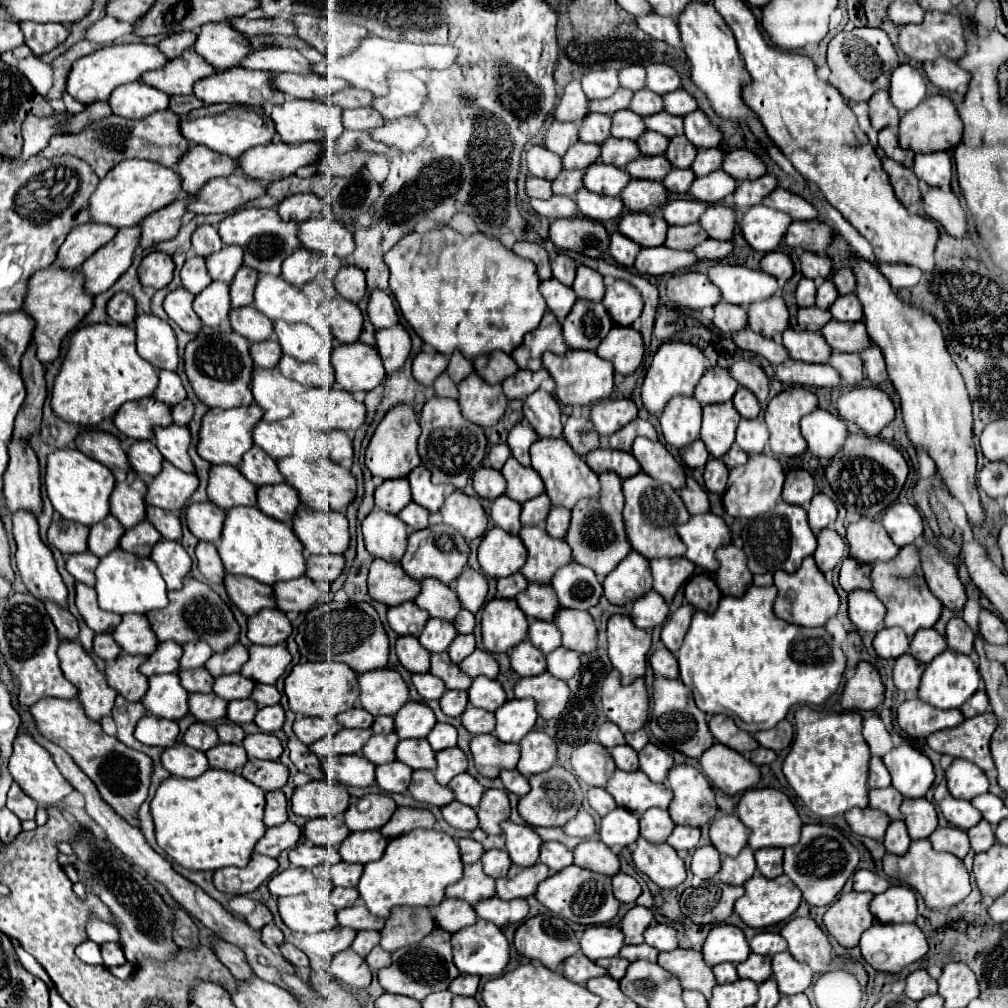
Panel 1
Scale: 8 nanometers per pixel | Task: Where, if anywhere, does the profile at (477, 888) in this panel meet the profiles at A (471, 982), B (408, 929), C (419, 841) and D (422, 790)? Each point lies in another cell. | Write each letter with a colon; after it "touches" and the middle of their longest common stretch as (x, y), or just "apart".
A: apart
B: apart
C: touches (454, 882)
D: apart

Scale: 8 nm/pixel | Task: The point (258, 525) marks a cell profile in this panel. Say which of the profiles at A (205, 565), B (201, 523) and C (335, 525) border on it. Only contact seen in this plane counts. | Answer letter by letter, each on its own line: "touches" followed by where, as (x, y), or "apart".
A: touches (219, 557)
B: touches (222, 527)
C: touches (296, 536)

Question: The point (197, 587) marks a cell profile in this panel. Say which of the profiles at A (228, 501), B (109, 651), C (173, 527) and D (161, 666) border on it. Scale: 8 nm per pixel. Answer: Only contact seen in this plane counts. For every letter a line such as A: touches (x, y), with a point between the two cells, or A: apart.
A: apart
B: apart
C: apart
D: touches (171, 640)

